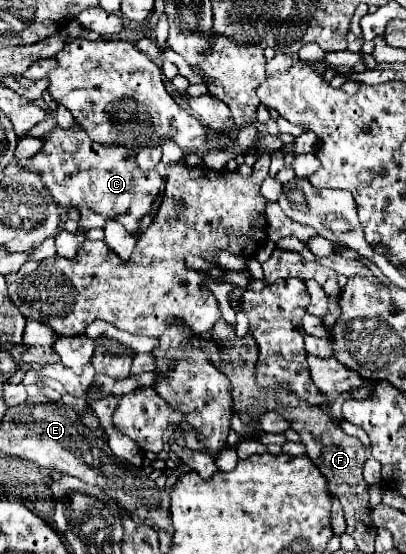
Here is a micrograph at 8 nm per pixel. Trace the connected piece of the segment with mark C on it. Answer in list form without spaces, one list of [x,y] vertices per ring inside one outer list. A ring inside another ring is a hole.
[[[54,128],[48,134],[42,136],[44,138],[44,146],[40,148],[40,152],[34,158],[28,160],[20,160],[20,168],[24,172],[34,172],[42,178],[44,186],[50,190],[53,199],[56,200],[58,208],[64,210],[72,210],[76,208],[80,212],[80,226],[84,226],[84,230],[90,228],[102,228],[104,222],[108,220],[118,220],[124,222],[124,228],[136,228],[136,232],[132,232],[136,238],[140,238],[140,220],[150,214],[150,208],[162,192],[164,187],[164,179],[156,172],[142,172],[136,166],[136,152],[128,150],[128,148],[116,148],[116,146],[100,146],[96,142],[92,142],[88,138],[88,134],[82,128],[74,128],[74,130],[62,130],[62,128]]]

